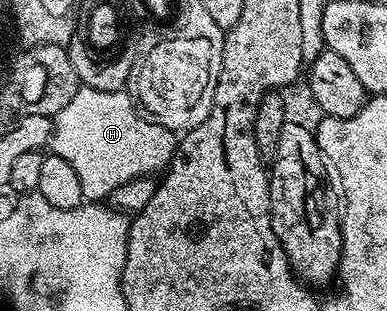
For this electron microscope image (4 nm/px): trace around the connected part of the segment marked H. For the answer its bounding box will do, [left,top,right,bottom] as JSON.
[52,87,179,202]

